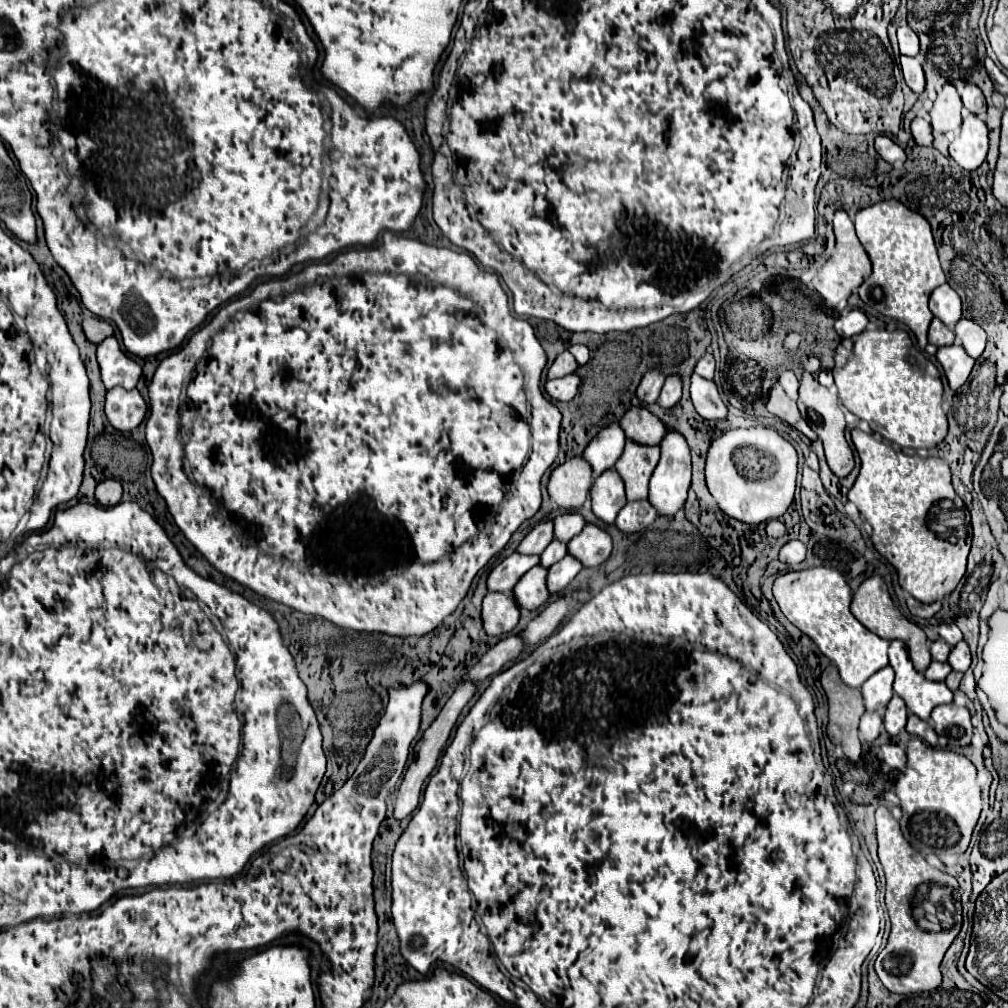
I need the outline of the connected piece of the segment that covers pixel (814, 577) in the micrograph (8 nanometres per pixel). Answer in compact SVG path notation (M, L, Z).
M810 568L786 572L774 580L774 600L782 614L804 634L808 634L818 650L836 664L844 684L858 688L874 672L888 666L888 640L866 630L850 612L852 592L844 576L834 568Z

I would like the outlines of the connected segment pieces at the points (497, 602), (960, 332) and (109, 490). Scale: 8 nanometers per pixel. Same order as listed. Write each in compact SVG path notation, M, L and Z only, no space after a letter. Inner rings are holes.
M486 594L482 602L482 626L488 636L502 636L516 628L520 610L512 602L512 594Z
M962 318L958 324L956 324L956 338L958 342L964 346L966 354L970 354L972 358L978 358L982 352L984 352L984 346L986 346L986 332L974 322L974 320L968 320L968 318Z
M104 480L96 486L94 496L100 506L116 506L122 498L122 484L116 480Z

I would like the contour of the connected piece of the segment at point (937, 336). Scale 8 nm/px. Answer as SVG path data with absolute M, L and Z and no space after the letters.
M934 318L932 324L930 324L930 330L928 330L928 342L938 346L938 348L948 346L948 344L954 342L954 332L948 330L938 318Z

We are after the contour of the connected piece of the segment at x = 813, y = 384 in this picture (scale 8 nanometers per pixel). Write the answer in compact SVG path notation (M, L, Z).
M804 372L802 374L802 380L800 380L800 398L798 398L798 408L800 408L800 414L806 418L808 426L818 434L818 438L824 442L824 452L826 452L826 462L830 466L830 470L844 478L852 472L854 468L854 456L852 456L852 450L848 448L846 444L846 438L844 438L844 414L838 406L838 396L830 394L826 386L822 386L818 380L814 380L812 374Z

